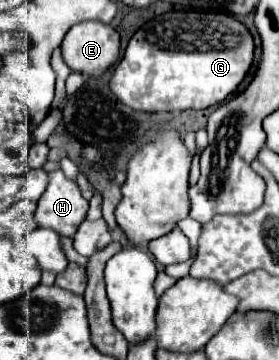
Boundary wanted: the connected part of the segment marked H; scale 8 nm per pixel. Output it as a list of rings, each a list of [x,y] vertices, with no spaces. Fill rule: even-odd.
[[[62,170],[48,172],[48,188],[38,200],[36,222],[42,228],[52,228],[60,236],[74,236],[80,222],[86,218],[88,202],[78,184],[64,176]]]

